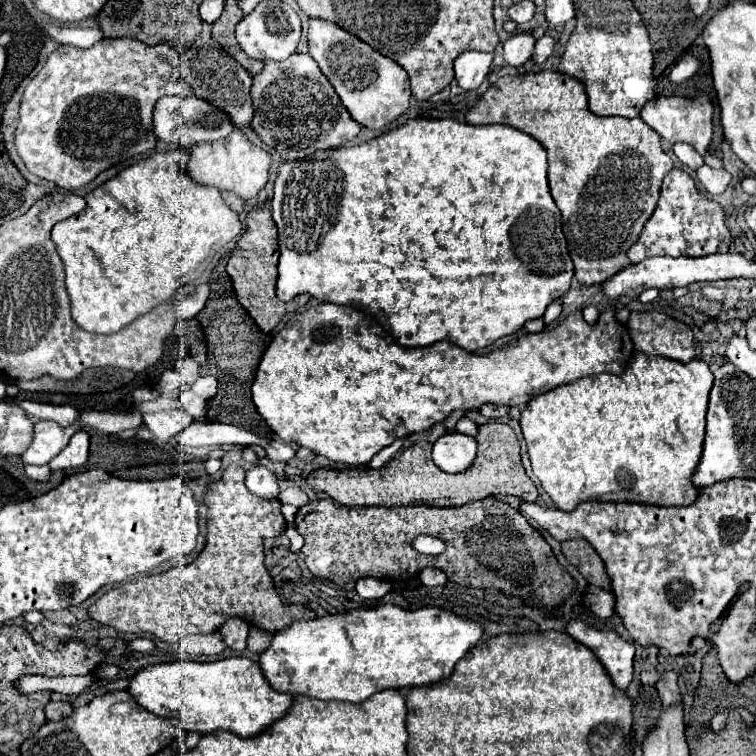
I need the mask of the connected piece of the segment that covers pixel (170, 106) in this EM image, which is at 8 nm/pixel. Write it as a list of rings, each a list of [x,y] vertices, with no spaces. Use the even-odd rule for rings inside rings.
[[[196,95],[190,97],[164,97],[156,103],[154,109],[154,133],[160,141],[174,143],[178,147],[192,147],[200,141],[216,141],[234,131],[234,123],[228,119],[224,111],[218,111],[212,103],[198,99]]]

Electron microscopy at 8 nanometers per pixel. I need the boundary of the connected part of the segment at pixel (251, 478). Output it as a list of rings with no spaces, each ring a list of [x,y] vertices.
[[[256,465],[252,469],[246,471],[246,487],[250,489],[250,493],[262,497],[262,499],[278,499],[280,487],[278,487],[278,479],[272,471],[268,471],[262,465]]]

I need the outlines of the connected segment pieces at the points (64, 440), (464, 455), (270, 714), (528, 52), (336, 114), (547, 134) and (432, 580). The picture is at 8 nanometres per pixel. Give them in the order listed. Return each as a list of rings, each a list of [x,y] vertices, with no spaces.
[[[38,421],[34,425],[34,439],[30,447],[24,451],[22,461],[28,465],[46,465],[52,457],[56,457],[70,441],[70,437],[80,431],[84,425],[74,423],[72,427],[60,427],[52,421]]]
[[[460,433],[442,435],[432,449],[434,463],[446,473],[466,471],[476,457],[476,439]]]
[[[228,657],[214,663],[172,661],[150,665],[132,677],[128,691],[138,705],[154,715],[178,719],[181,729],[202,735],[226,729],[238,737],[254,737],[282,719],[292,707],[292,695],[274,691],[262,667],[248,657]]]
[[[518,33],[512,35],[506,43],[504,43],[504,61],[510,67],[520,67],[524,65],[534,53],[534,37],[530,33]]]
[[[294,53],[292,57],[288,57],[286,61],[280,61],[280,63],[266,61],[262,73],[258,73],[254,77],[250,95],[252,95],[252,105],[254,105],[254,119],[252,119],[250,127],[256,131],[256,135],[262,139],[262,143],[266,143],[268,147],[274,147],[278,151],[282,163],[302,159],[314,151],[336,149],[344,141],[354,139],[362,129],[358,123],[354,123],[350,113],[342,107],[334,87],[330,85],[330,81],[324,77],[324,73],[318,69],[316,61],[310,55]]]
[[[540,71],[540,73],[530,73],[530,75],[522,75],[522,77],[512,77],[512,75],[506,75],[506,77],[500,77],[480,99],[480,103],[476,107],[472,107],[468,113],[466,113],[466,123],[470,125],[490,125],[490,123],[502,123],[502,125],[510,125],[522,133],[528,133],[530,137],[534,137],[538,143],[542,143],[542,147],[546,149],[548,153],[548,185],[550,185],[550,193],[562,213],[562,229],[564,229],[564,235],[566,235],[566,241],[568,241],[568,249],[570,249],[570,257],[574,261],[574,273],[576,273],[576,279],[582,283],[582,285],[600,285],[604,283],[606,279],[610,279],[612,275],[616,275],[618,271],[622,271],[624,267],[630,265],[630,259],[626,255],[626,251],[638,241],[642,229],[644,229],[644,223],[652,217],[654,213],[654,207],[658,203],[658,195],[660,195],[660,185],[662,185],[662,179],[666,173],[670,173],[672,169],[672,159],[670,155],[666,155],[660,147],[660,135],[656,135],[656,131],[652,131],[640,117],[634,117],[634,119],[626,119],[626,117],[596,117],[590,109],[588,109],[588,99],[586,99],[586,91],[582,87],[580,81],[576,81],[574,77],[568,77],[564,73],[556,73],[556,71]]]
[[[426,567],[426,569],[420,571],[420,581],[426,587],[436,587],[436,585],[444,585],[446,583],[446,575],[440,569]]]

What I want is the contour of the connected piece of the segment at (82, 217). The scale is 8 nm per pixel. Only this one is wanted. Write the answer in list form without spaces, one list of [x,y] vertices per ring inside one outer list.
[[[182,149],[154,153],[140,159],[90,191],[84,197],[86,207],[80,213],[52,227],[50,237],[64,263],[64,283],[70,297],[72,317],[82,329],[106,335],[120,331],[156,305],[172,299],[172,295],[188,281],[198,279],[204,265],[230,239],[240,235],[242,225],[238,213],[224,203],[218,189],[192,183],[192,179],[182,171],[184,163],[186,155]]]

